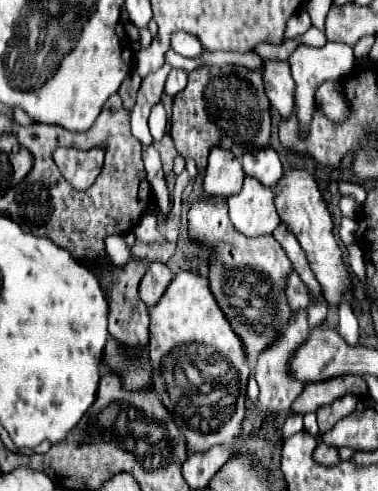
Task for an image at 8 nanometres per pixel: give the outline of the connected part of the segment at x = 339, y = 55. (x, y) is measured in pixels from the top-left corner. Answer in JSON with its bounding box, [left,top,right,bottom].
[288,43,354,131]

